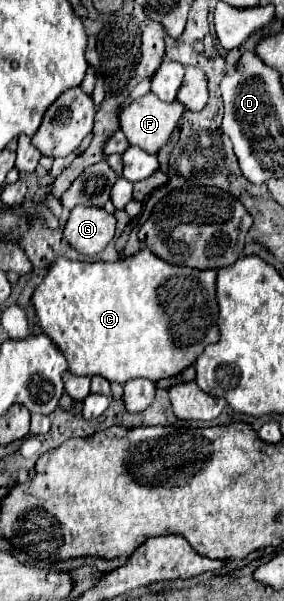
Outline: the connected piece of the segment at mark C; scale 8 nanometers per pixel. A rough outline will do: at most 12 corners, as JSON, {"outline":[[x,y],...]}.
{"outline":[[55,260],[31,304],[75,376],[157,382],[217,336],[215,270]]}

